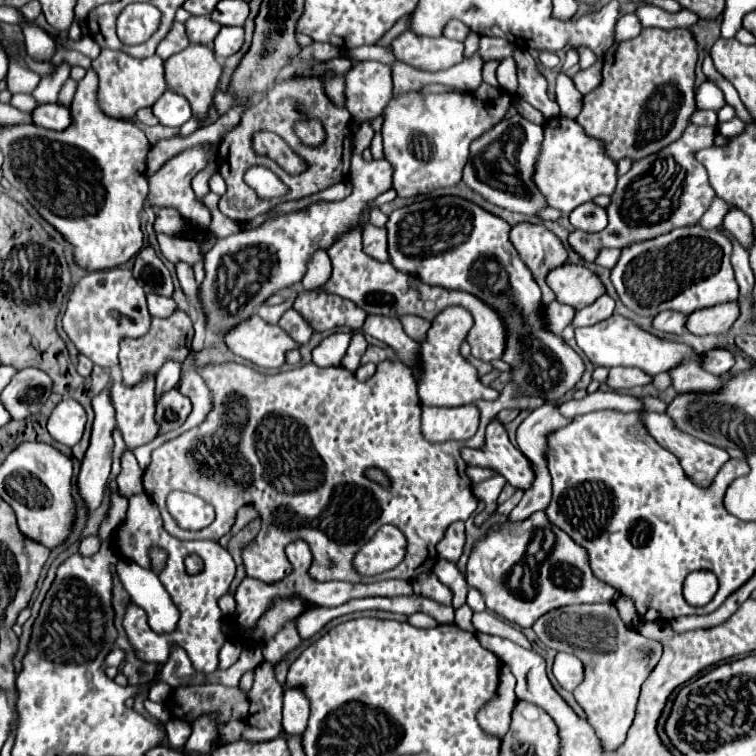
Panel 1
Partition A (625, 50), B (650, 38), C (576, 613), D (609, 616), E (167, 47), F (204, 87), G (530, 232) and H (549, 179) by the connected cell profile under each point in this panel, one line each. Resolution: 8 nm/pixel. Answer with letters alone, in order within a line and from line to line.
A B
C D
E
F
G
H

